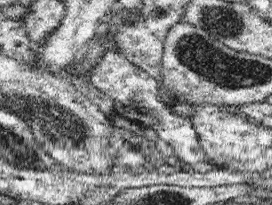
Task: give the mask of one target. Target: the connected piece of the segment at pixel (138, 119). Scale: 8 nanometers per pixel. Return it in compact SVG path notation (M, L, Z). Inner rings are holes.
M109 50L104 53L87 78L100 92L113 100L115 114L145 126L152 135L166 141L174 161L178 164L190 165L199 161L210 161L202 151L195 128L192 126L192 118L179 115L173 111L171 104L162 103L158 96L159 81L141 68L135 67L135 64L121 52Z

